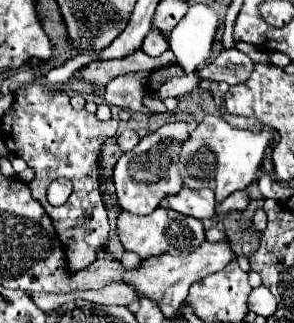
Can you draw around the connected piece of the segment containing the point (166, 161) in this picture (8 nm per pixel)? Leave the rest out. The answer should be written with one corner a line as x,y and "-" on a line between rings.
186,121
166,123
158,131
142,137
132,151
124,153
118,159
112,179
114,179
120,209
134,215
150,215
166,195
178,193
184,187
178,175
178,153
186,139
188,139

